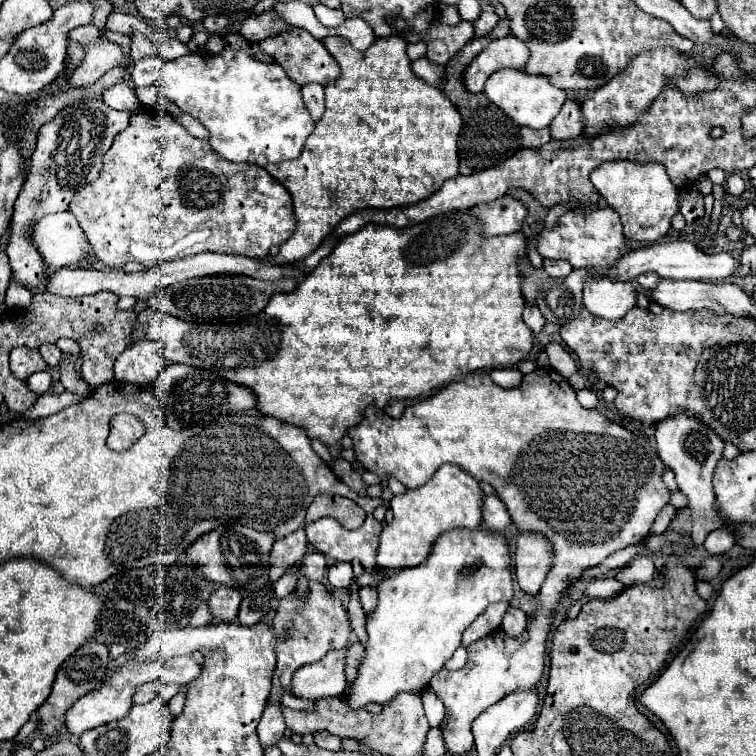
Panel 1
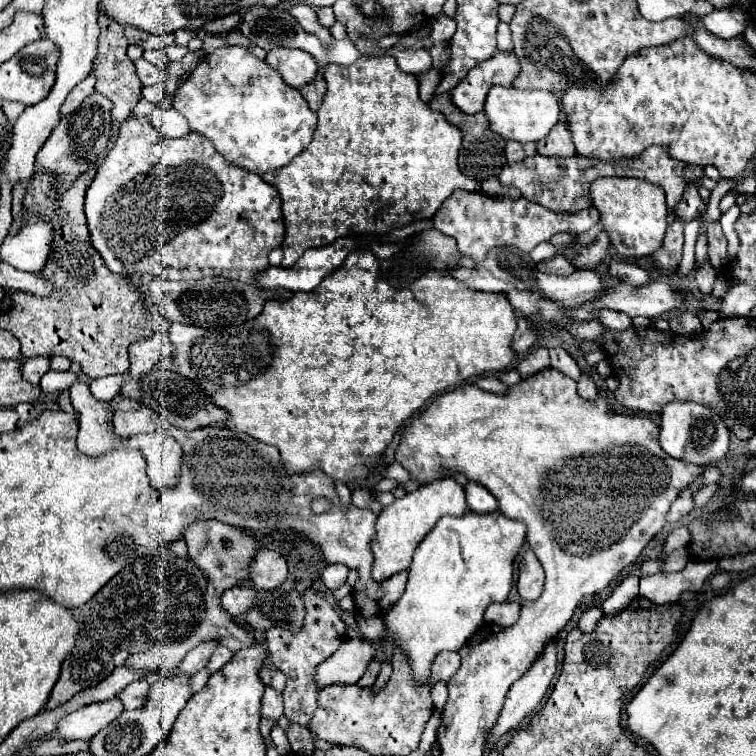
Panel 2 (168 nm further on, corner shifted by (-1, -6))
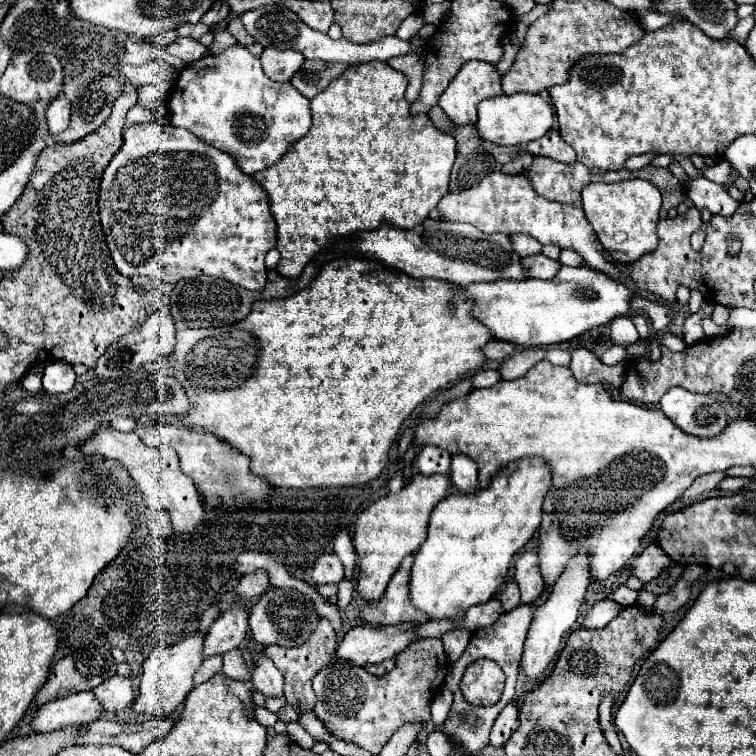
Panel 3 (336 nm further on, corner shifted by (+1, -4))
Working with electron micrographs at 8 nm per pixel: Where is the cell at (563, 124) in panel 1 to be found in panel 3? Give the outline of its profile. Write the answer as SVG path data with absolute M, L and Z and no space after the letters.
M555 129L547 131L547 135L543 135L543 139L537 139L535 143L527 143L525 149L531 155L549 157L549 159L555 159L555 161L561 161L561 163L573 163L577 159L573 147L563 143L561 135Z

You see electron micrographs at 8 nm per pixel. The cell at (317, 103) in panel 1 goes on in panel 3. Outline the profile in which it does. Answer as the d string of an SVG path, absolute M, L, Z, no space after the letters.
M305 59L303 67L293 75L291 85L307 99L319 95L333 79L337 79L351 63L321 63L313 59Z

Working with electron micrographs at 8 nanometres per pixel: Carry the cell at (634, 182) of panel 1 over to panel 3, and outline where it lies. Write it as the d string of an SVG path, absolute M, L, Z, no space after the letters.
M629 179L619 183L589 183L581 191L583 213L591 223L599 243L617 263L633 263L657 247L657 223L661 193L653 183Z

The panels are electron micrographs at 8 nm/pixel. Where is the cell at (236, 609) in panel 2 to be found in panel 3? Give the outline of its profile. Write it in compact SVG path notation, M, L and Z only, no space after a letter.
M255 571L251 575L243 575L233 593L241 599L251 599L251 597L257 597L257 595L265 593L267 589L269 589L267 575L263 575L263 571Z

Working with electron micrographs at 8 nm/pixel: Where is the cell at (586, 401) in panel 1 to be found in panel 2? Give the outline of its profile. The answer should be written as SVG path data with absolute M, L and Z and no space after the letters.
M581 375L581 379L577 381L577 391L579 391L579 397L585 399L585 401L595 401L597 399L595 381L589 375Z

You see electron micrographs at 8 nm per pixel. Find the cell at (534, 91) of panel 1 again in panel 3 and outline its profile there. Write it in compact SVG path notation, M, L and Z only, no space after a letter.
M529 93L485 99L483 103L479 103L477 111L479 111L479 121L477 121L479 137L495 145L513 145L513 147L527 145L533 139L541 139L553 125L551 103L539 95L529 95Z

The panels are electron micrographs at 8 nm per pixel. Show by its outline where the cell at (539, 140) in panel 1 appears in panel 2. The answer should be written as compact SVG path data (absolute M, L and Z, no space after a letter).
M507 141L505 155L507 161L523 161L525 157L533 157L537 153L535 145L521 145L519 141Z

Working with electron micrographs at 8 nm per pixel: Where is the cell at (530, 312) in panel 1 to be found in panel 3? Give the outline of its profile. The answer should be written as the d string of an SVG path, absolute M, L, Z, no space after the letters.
M489 341L485 347L483 347L483 355L491 361L503 361L507 359L509 355L515 353L515 345L511 343L497 343L497 341Z

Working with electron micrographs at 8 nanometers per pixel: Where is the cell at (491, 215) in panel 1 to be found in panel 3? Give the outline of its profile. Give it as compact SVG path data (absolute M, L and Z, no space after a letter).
M493 171L481 179L479 185L461 191L461 193L447 193L439 201L439 211L443 213L445 221L457 221L457 223L471 223L483 233L525 233L535 237L543 245L557 245L559 249L575 249L585 263L595 269L603 271L611 277L619 275L619 269L607 261L601 255L601 243L597 241L593 229L589 227L589 221L583 215L583 209L575 209L569 205L561 205L555 201L547 201L545 197L537 195L529 177L525 173L517 175L505 175L503 171Z

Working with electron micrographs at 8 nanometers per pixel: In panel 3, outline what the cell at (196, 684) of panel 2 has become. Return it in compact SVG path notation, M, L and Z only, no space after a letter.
M211 657L211 659L205 659L201 663L201 667L197 669L193 681L195 681L195 685L201 685L201 683L205 683L209 677L213 677L217 673L221 673L221 657Z

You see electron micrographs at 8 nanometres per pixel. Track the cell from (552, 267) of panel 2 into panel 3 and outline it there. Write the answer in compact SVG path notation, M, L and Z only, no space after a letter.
M541 253L539 255L531 255L531 257L523 257L521 263L523 263L523 269L527 271L527 275L535 277L535 279L553 279L557 275L557 271L561 269L559 261L547 259Z

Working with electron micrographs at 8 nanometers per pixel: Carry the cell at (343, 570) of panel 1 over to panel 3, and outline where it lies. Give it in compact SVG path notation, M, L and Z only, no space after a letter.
M321 555L311 575L315 583L339 583L343 579L343 565L337 555Z

